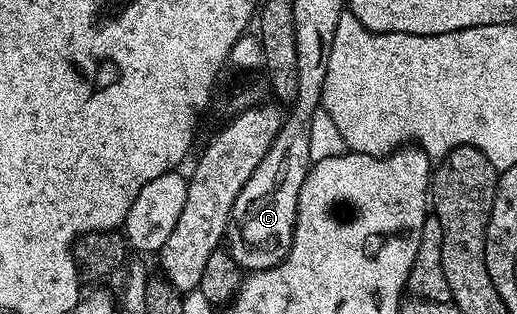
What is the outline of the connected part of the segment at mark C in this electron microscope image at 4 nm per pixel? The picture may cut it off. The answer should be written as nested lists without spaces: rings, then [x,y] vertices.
[[[292,103],[289,112],[268,152],[236,197],[231,213],[231,222],[227,226],[226,247],[230,256],[235,259],[241,270],[250,273],[271,269],[271,267],[280,264],[291,249],[296,215],[298,214],[300,187],[303,186],[304,179],[307,178],[307,171],[310,170],[312,164],[311,129],[312,115],[315,114],[315,111],[306,109],[306,105]]]

